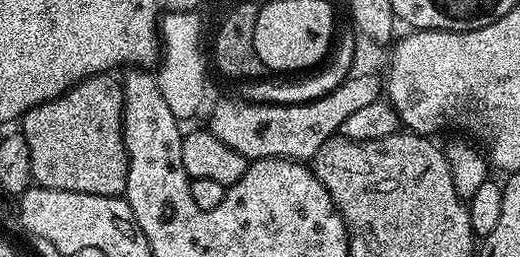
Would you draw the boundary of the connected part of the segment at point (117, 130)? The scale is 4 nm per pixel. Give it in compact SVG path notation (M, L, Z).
M111 72L96 73L24 114L22 132L30 147L35 184L54 191L78 191L86 195L118 197L123 194L128 174L128 152L124 146L124 87L112 77L115 76Z

